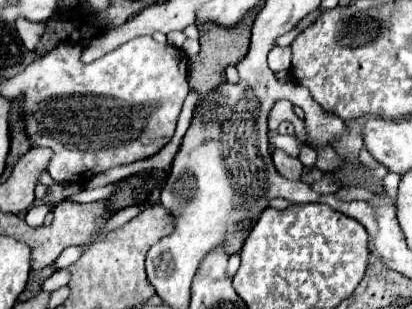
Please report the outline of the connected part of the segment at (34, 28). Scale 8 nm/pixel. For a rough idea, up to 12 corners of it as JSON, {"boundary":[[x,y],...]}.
{"boundary":[[18,18],[16,32],[28,50],[40,42],[44,22]]}

